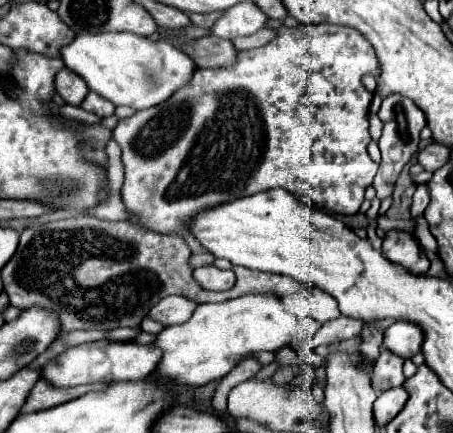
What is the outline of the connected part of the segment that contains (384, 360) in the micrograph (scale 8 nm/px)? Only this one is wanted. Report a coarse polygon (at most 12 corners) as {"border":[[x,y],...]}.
{"border":[[381,351],[371,367],[377,393],[405,381],[403,359]]}

